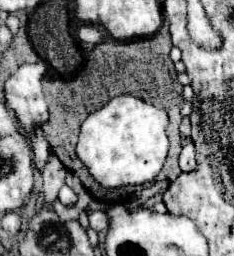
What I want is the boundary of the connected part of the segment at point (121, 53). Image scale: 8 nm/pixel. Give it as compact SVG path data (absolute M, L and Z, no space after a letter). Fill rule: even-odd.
M164 20L162 27L152 37L132 39L132 41L118 41L118 39L106 39L98 43L86 57L84 69L74 79L42 79L44 85L44 97L48 103L50 119L42 125L44 137L52 147L52 153L62 161L62 165L76 173L84 187L94 195L98 201L106 203L122 203L122 189L104 189L94 181L90 171L84 167L84 163L76 157L76 141L78 141L78 121L82 123L90 113L100 109L104 103L108 103L112 97L118 95L134 95L150 105L158 105L166 109L170 117L168 125L168 139L170 139L170 153L166 157L164 169L158 175L158 179L165 179L170 182L178 177L181 169L178 169L178 155L182 150L182 138L178 133L178 125L182 121L180 117L180 105L182 105L182 85L176 79L176 69L170 59L172 49L169 23Z

